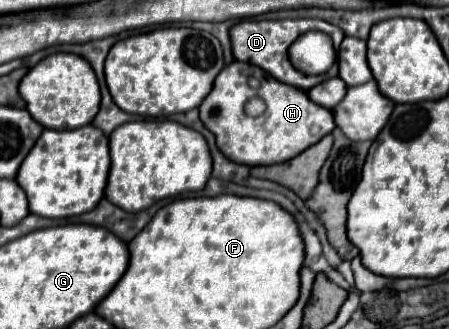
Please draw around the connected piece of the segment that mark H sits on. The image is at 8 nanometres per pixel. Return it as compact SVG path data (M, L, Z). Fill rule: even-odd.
M233 61L221 69L211 93L199 105L199 111L203 125L215 135L223 155L249 167L289 161L335 129L333 113L313 103L305 91L285 85L263 69L241 61ZM249 97L261 97L267 105L265 113L257 119L247 117L243 111Z

